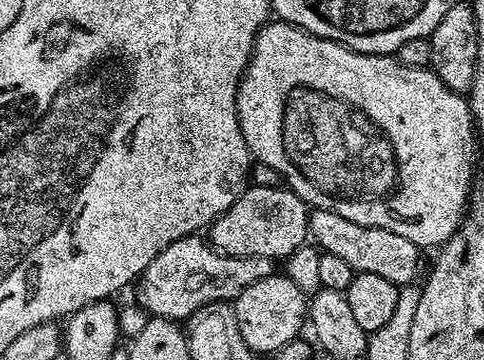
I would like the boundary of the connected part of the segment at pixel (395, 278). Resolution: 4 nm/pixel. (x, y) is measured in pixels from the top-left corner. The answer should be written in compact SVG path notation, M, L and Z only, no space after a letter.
M317 209L310 214L309 233L312 242L324 254L334 255L347 261L347 265L351 265L354 273L375 273L378 277L391 281L398 289L416 284L422 278L422 248L407 241L407 237L399 237L399 233L391 233L391 229L355 225L355 221L347 221L347 217L339 217L339 213Z

